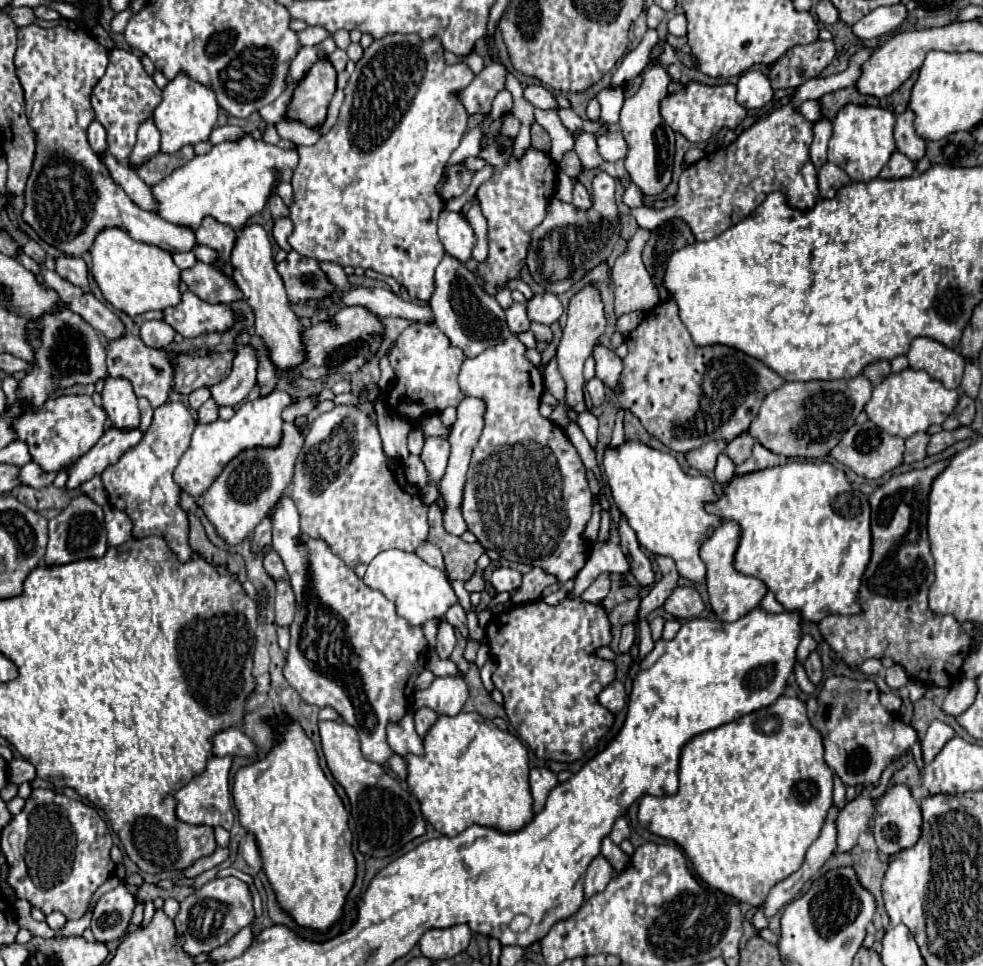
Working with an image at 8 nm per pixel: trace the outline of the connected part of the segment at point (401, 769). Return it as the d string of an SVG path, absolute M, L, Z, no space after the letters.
M392 754L388 762L390 762L392 772L394 772L400 780L404 780L404 778L406 778L406 762L404 762L404 758L398 756L398 754Z

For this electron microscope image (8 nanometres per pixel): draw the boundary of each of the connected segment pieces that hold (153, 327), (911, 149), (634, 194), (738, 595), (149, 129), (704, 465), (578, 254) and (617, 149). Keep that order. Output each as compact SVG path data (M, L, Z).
M150 320L140 326L140 338L150 348L166 348L174 340L174 328L164 320Z
M910 108L896 116L894 140L896 140L896 148L902 154L906 154L910 160L920 160L924 156L926 140L922 140L916 134L916 130L914 130L914 112L910 112Z
M630 184L630 188L624 192L624 202L628 204L628 208L646 206L646 196L642 196L642 190L636 184Z
M724 522L720 528L714 530L714 534L700 548L700 558L704 560L706 570L708 570L706 572L706 586L708 586L708 594L710 594L710 606L716 612L716 616L724 622L734 622L742 614L756 608L760 604L760 600L764 598L764 594L768 592L768 588L762 580L758 580L754 576L744 576L744 574L734 570L732 560L734 560L736 548L738 548L738 538L740 538L738 524Z
M152 118L144 120L138 128L138 142L130 154L130 164L138 166L146 162L150 156L154 156L160 150L160 132Z
M712 440L712 442L708 442L708 444L704 444L704 446L688 452L688 454L686 454L688 464L694 466L694 468L698 468L700 472L712 472L714 466L716 466L718 454L720 454L724 448L726 448L726 444L724 444L722 440Z
M598 170L592 180L594 200L588 210L578 210L574 204L566 204L556 198L548 202L544 222L534 232L530 232L530 248L526 254L526 266L532 274L532 280L546 288L546 292L562 294L570 290L592 268L606 262L612 254L622 230L614 188L614 178Z
M610 130L608 134L600 136L598 138L598 152L608 162L616 162L616 160L626 158L628 144L626 144L622 132L620 130Z

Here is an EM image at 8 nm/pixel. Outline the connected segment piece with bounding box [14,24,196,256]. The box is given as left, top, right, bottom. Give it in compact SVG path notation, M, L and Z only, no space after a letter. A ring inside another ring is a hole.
M30 24L18 30L14 64L24 88L28 122L36 130L36 158L24 190L24 222L30 224L46 244L70 256L88 252L96 234L110 226L122 228L134 240L154 244L162 250L188 252L196 244L194 230L170 224L138 208L126 192L114 184L100 156L86 140L88 124L94 120L90 92L106 72L108 50L88 32Z

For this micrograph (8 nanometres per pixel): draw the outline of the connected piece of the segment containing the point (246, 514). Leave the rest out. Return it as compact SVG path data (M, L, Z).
M292 410L290 420L282 426L282 444L278 444L278 448L242 450L234 460L230 460L230 464L226 464L222 474L204 492L204 514L228 544L238 544L252 534L258 522L268 514L290 484L290 476L294 476L294 460L298 456L298 448L302 448L302 434L292 426L294 416L296 412Z

